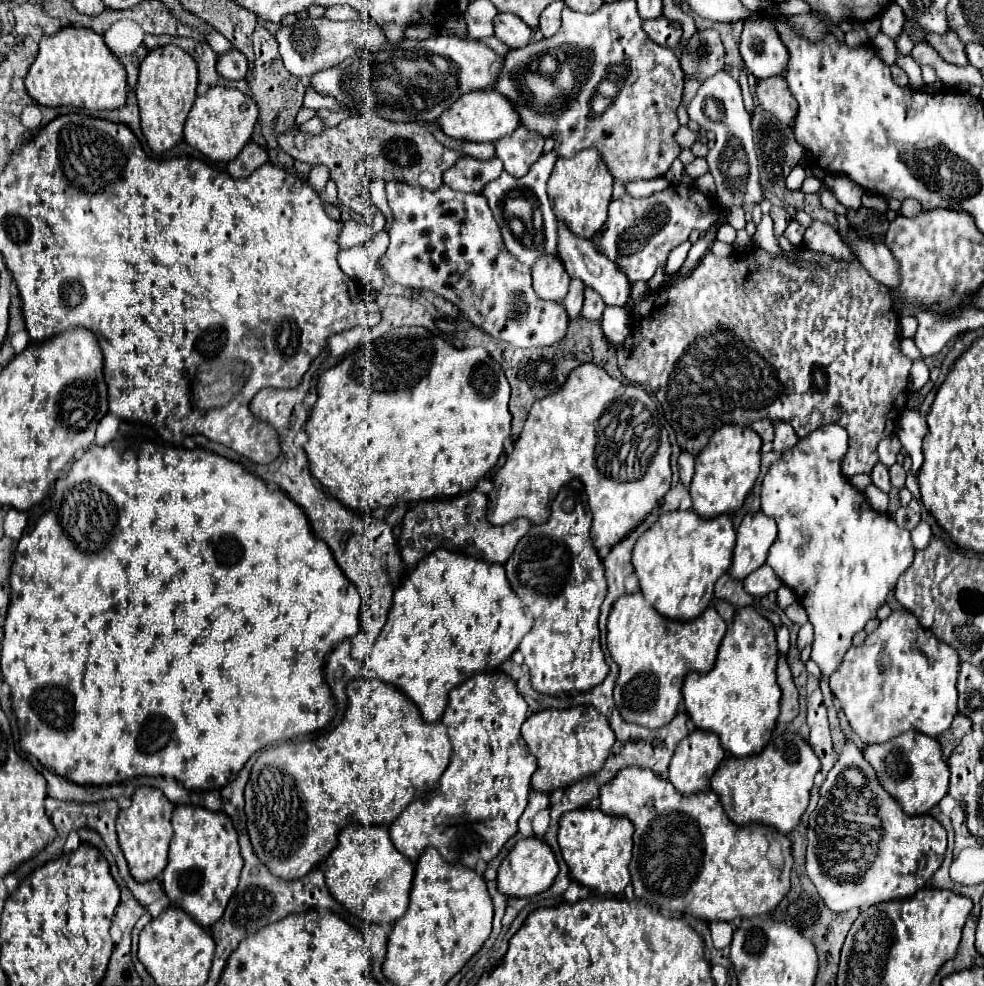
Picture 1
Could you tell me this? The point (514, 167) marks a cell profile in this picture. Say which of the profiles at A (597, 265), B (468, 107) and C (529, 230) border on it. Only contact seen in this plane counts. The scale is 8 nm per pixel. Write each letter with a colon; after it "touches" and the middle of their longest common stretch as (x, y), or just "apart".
A: apart
B: touches (508, 134)
C: touches (525, 173)

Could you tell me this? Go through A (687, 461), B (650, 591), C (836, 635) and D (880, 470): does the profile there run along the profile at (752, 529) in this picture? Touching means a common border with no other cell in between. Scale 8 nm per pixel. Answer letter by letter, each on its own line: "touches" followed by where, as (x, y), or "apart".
A: apart
B: touches (733, 550)
C: touches (777, 532)
D: apart

